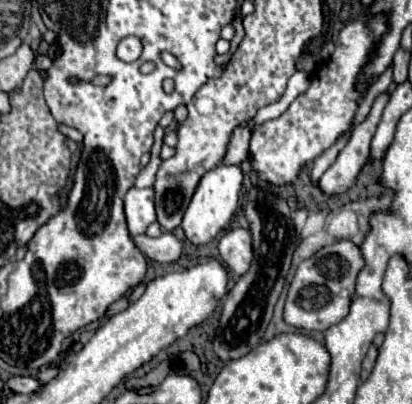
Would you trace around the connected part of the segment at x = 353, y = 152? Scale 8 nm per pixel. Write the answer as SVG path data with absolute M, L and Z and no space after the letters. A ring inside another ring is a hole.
M380 94L368 114L368 118L358 124L352 132L352 138L348 140L348 144L344 146L344 150L338 154L336 162L322 174L320 178L320 190L326 196L334 196L334 194L344 194L346 190L352 188L352 184L356 182L362 166L368 160L368 152L370 152L370 140L376 132L376 126L380 122L384 104L388 102L388 94Z

